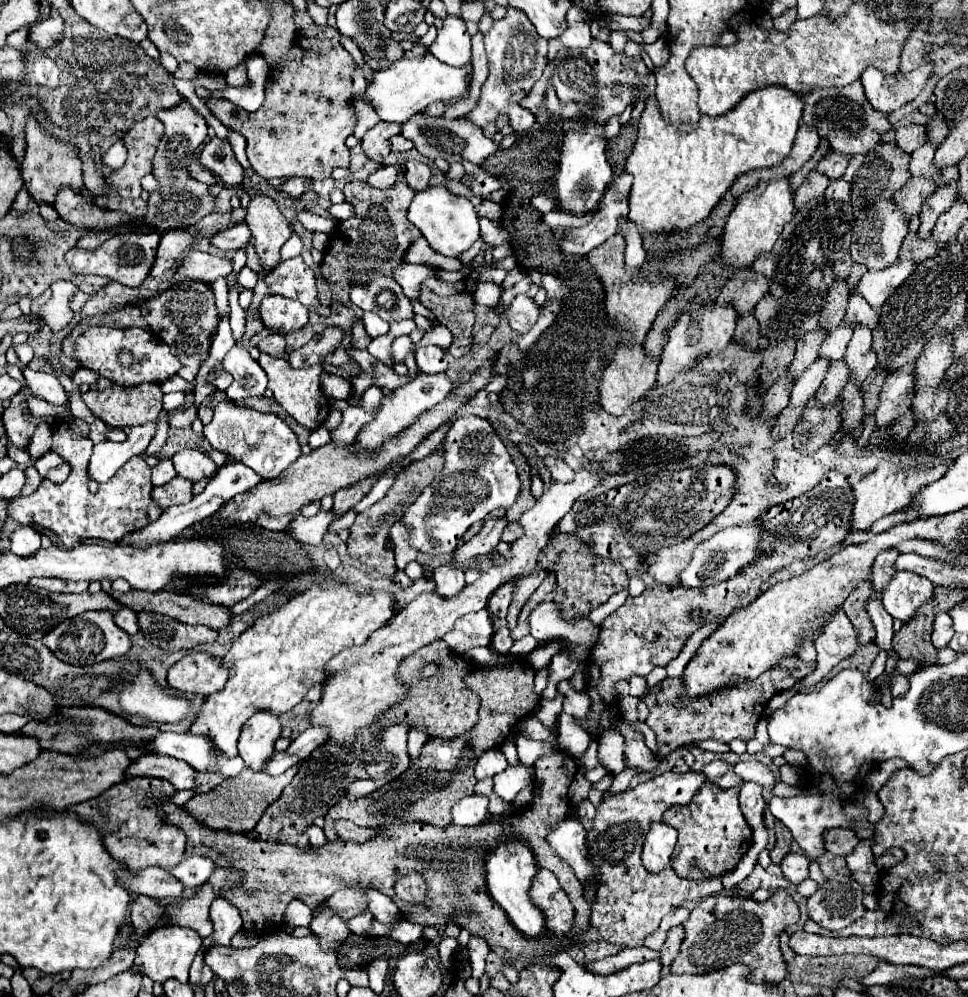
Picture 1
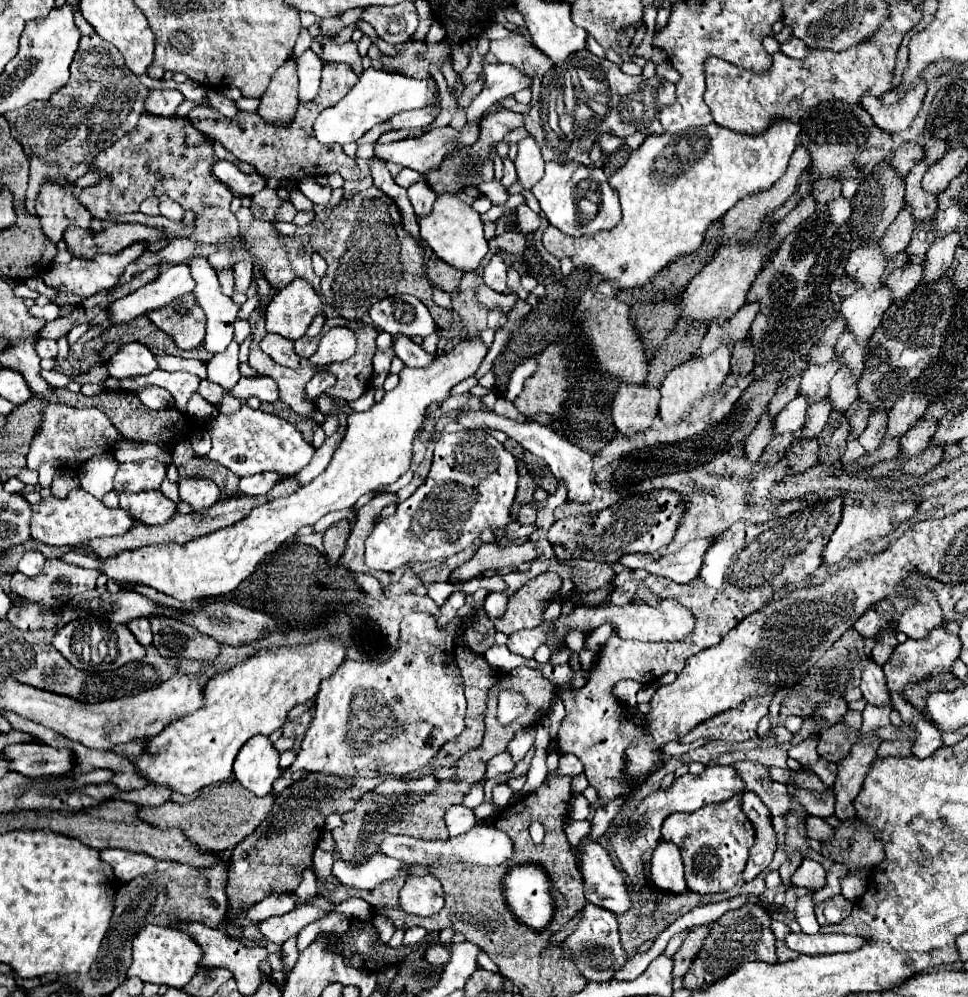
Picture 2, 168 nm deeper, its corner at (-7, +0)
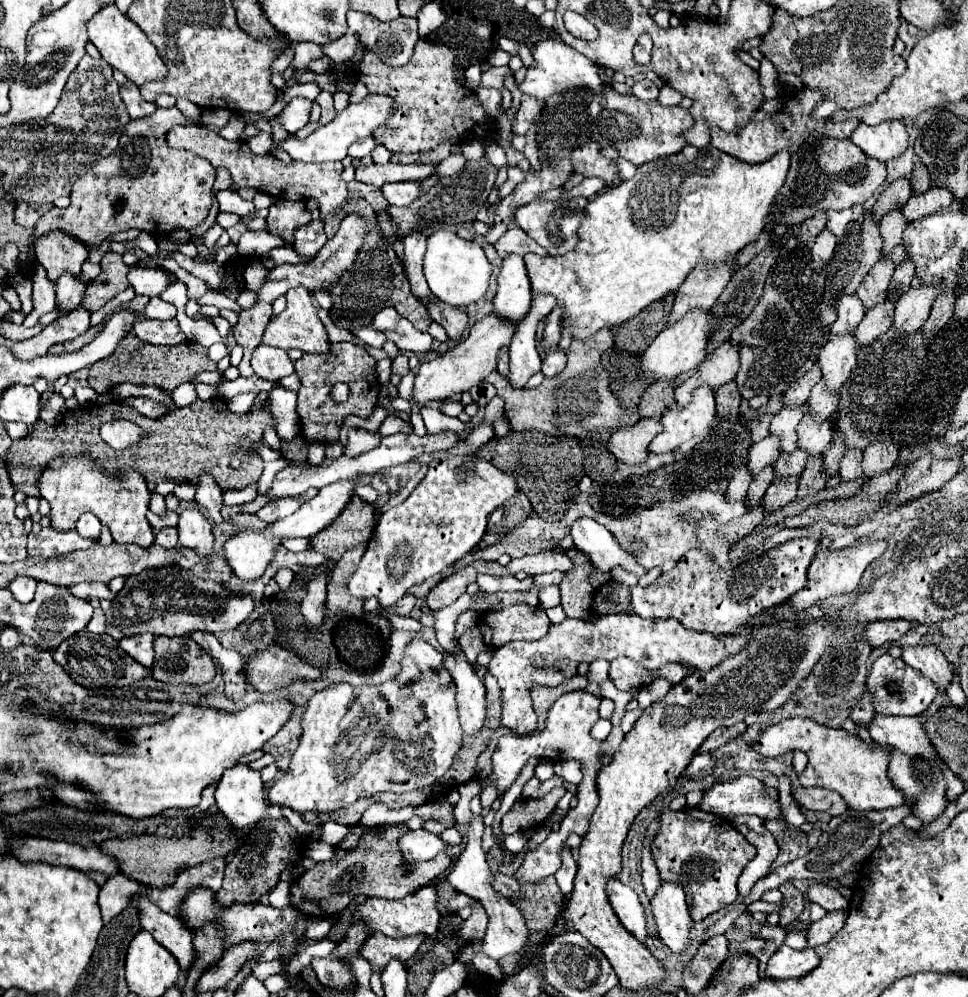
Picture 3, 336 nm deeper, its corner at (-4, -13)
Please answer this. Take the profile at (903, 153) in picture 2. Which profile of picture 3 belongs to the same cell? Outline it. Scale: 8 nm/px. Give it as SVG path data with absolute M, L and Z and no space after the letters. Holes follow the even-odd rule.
M896 179L896 183L890 183L884 187L884 191L880 193L876 205L872 207L872 217L874 221L880 221L886 213L900 209L906 199L910 197L910 181L908 179Z

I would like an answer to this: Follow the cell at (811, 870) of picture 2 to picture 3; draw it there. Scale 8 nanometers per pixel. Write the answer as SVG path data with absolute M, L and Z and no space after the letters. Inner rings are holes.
M818 883L818 885L810 887L808 899L812 903L818 903L820 907L824 907L826 911L838 911L838 909L848 907L848 899L844 899L836 889L832 889L832 887L824 885L824 883Z

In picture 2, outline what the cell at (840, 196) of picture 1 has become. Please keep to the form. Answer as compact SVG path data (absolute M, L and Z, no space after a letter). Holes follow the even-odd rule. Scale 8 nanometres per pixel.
M843 196L835 198L835 200L831 202L831 206L827 206L827 208L829 208L831 218L833 218L835 224L845 224L847 218L849 218L849 214L851 214L851 204L849 204L849 200L843 198Z

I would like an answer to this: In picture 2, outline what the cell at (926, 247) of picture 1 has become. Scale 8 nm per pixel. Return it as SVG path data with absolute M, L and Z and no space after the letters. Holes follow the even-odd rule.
M913 262L907 268L895 268L887 278L887 286L893 290L893 300L899 300L905 294L909 294L921 282L923 270L925 270L923 264Z

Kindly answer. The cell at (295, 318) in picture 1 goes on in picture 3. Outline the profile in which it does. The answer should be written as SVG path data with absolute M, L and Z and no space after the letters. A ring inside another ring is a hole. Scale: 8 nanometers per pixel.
M294 287L286 293L286 309L268 323L262 343L270 345L270 347L278 347L278 349L300 349L304 353L316 353L316 355L328 355L330 353L330 343L328 343L328 335L326 329L322 325L322 321L316 315L316 307L312 305L310 293L304 287Z

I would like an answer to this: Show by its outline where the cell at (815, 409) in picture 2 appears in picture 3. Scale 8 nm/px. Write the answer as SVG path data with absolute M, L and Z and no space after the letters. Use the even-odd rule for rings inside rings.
M796 449L788 455L780 455L780 459L774 463L774 473L776 477L798 477L800 471L806 467L806 457L804 451Z

